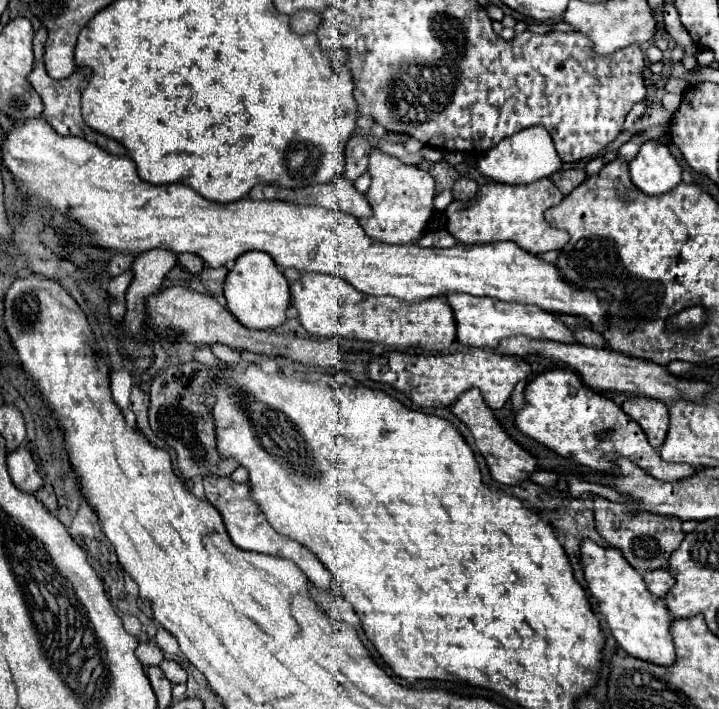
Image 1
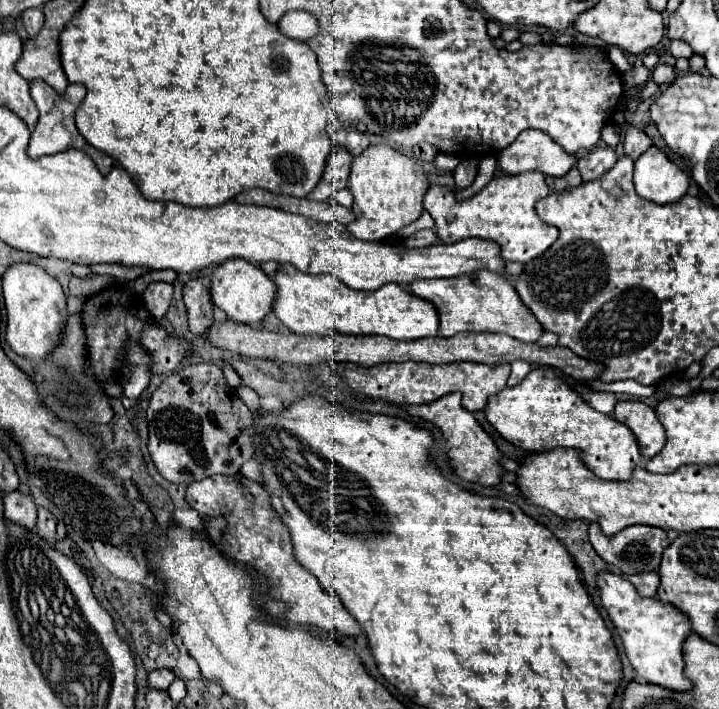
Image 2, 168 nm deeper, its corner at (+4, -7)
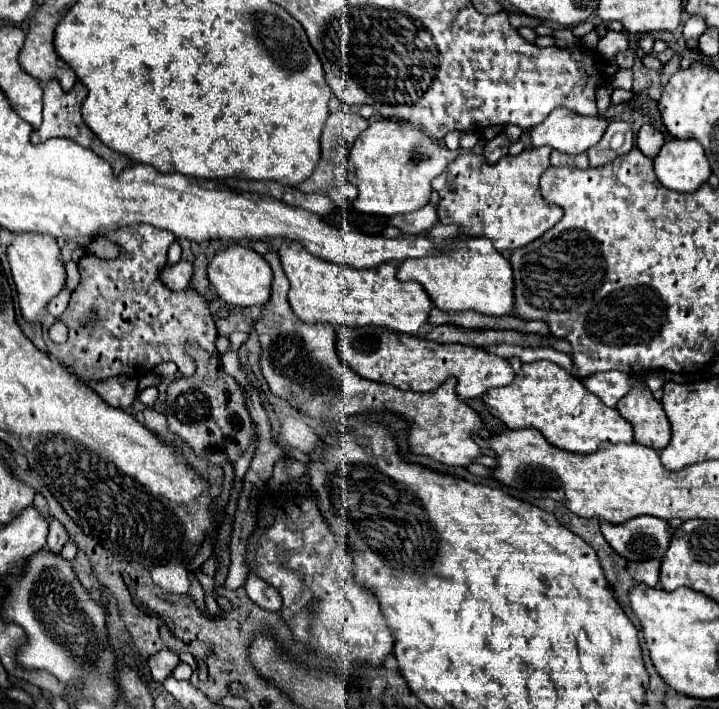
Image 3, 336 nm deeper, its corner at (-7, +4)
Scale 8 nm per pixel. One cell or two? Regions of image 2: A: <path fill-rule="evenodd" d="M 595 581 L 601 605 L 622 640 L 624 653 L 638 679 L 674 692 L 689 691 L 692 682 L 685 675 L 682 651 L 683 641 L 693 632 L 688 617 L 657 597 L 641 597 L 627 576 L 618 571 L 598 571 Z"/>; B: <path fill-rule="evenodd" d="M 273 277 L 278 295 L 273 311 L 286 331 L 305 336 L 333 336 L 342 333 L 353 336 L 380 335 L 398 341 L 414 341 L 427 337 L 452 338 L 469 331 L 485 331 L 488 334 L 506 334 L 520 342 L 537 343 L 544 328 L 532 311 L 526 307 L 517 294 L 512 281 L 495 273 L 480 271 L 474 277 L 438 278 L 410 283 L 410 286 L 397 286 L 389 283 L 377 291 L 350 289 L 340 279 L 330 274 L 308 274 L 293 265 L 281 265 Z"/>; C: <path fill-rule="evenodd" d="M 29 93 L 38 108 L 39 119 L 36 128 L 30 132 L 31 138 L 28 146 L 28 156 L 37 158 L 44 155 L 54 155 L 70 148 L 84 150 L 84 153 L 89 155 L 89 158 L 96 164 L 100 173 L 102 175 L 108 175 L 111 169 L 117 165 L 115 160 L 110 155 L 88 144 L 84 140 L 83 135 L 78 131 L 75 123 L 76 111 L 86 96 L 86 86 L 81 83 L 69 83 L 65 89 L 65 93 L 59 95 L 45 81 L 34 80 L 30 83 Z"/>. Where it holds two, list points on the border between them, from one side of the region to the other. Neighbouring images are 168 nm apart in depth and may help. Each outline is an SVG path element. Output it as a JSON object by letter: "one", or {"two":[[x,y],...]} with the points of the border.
{"A":"one","B":{"two":[[408,287],[413,294],[428,300],[437,311],[439,335]]},"C":"one"}

